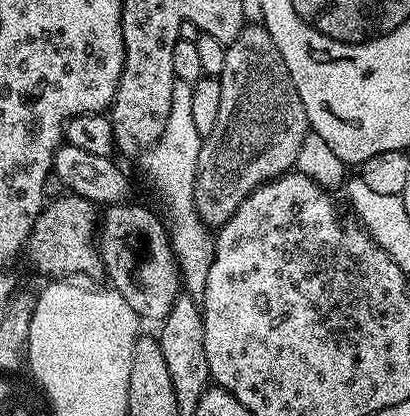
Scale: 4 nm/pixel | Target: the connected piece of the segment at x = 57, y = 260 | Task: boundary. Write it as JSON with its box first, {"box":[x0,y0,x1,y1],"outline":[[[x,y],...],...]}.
{"box":[26,195,103,279],"outline":[[[63,195],[46,204],[27,239],[26,255],[39,272],[51,279],[79,277],[75,275],[100,278],[103,260],[97,246],[96,206],[85,198],[72,195]]]}

